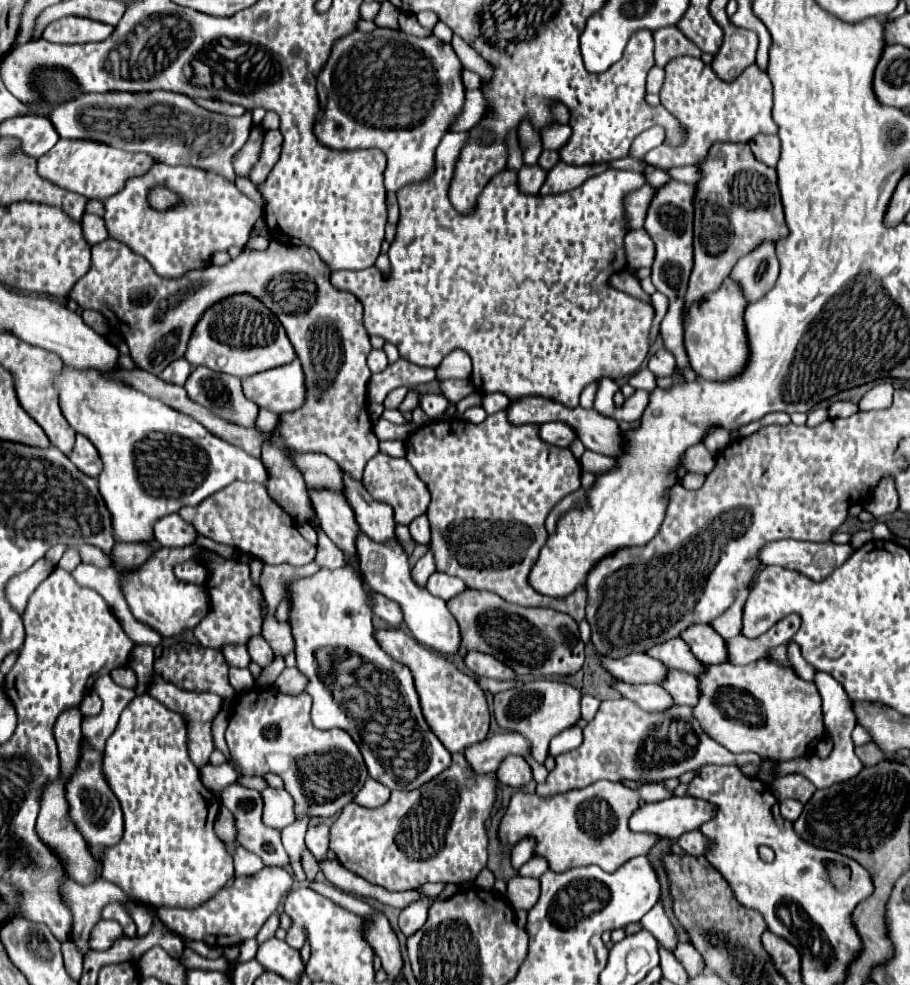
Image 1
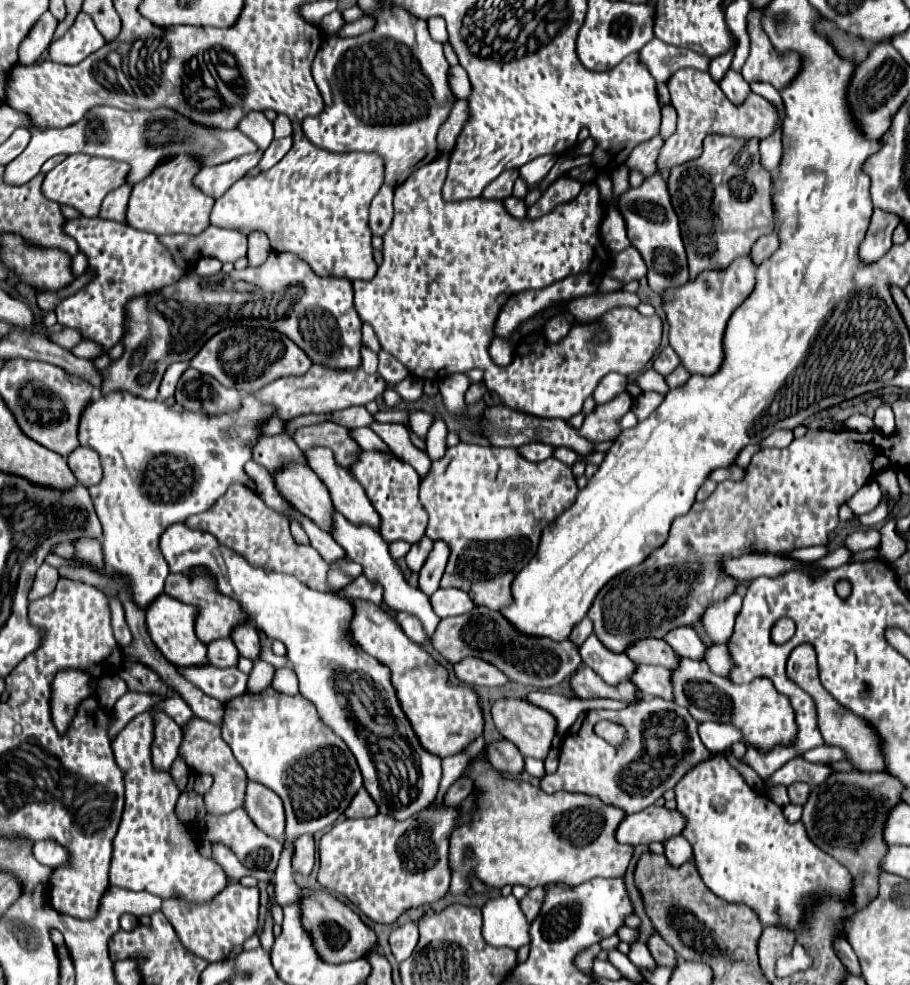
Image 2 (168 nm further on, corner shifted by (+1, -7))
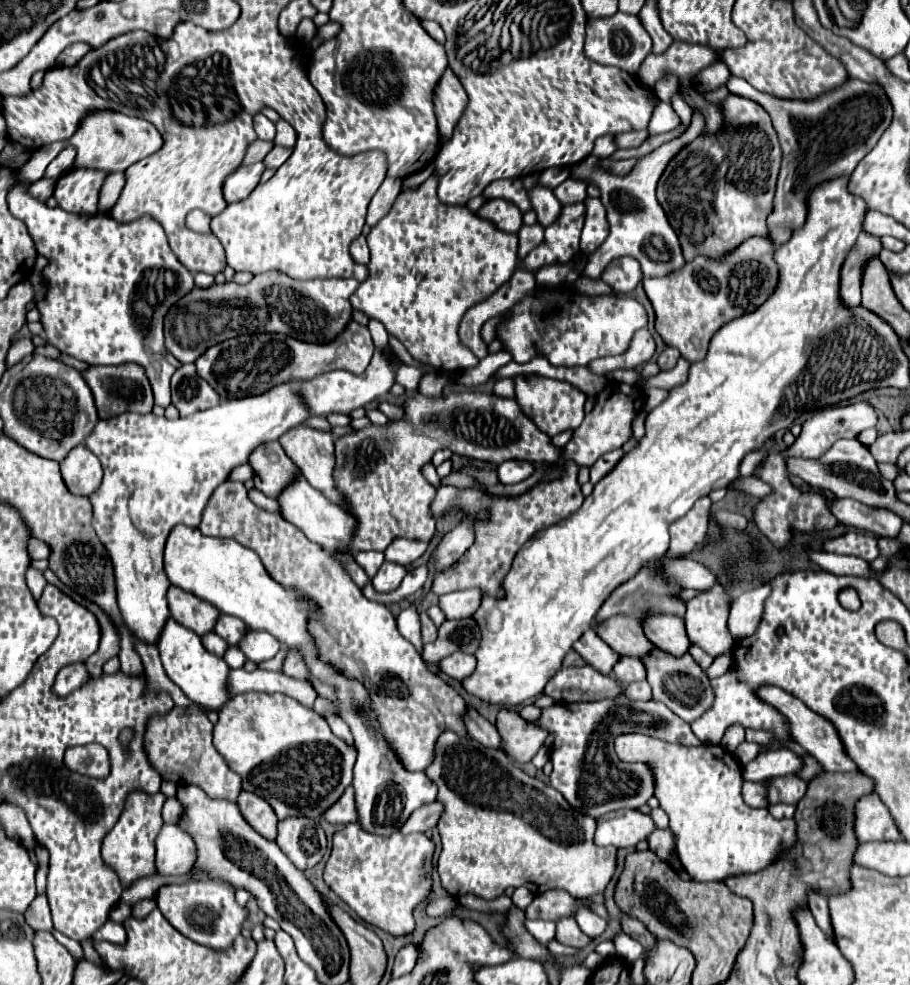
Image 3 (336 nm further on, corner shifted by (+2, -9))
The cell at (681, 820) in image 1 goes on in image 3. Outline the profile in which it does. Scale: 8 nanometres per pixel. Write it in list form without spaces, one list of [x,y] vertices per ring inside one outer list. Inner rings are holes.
[[[616,810],[614,814],[598,818],[594,842],[598,842],[598,846],[630,848],[646,840],[654,828],[654,820],[640,810]]]

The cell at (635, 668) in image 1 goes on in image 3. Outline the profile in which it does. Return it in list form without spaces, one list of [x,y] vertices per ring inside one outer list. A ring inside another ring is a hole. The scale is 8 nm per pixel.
[[[586,630],[586,634],[582,634],[572,648],[600,674],[610,674],[620,660],[620,654],[610,650],[610,646],[598,634],[594,634],[594,630]]]

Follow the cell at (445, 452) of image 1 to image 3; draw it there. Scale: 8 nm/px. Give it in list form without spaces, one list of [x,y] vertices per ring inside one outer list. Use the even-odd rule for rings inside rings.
[[[564,462],[562,466],[562,478],[554,478],[550,482],[538,482],[530,490],[518,496],[492,496],[484,490],[484,486],[496,486],[498,484],[498,474],[496,470],[486,470],[486,468],[476,468],[472,464],[466,464],[460,468],[462,474],[472,476],[478,486],[470,488],[456,488],[456,486],[440,486],[436,488],[436,496],[430,504],[430,514],[434,520],[444,518],[448,512],[462,512],[466,518],[470,518],[472,528],[474,528],[474,544],[462,554],[462,558],[436,574],[432,582],[432,592],[436,596],[456,592],[456,590],[468,590],[468,588],[480,588],[482,594],[490,594],[494,598],[504,596],[502,588],[502,578],[508,574],[512,560],[516,552],[540,530],[554,526],[556,522],[564,520],[572,512],[576,512],[584,496],[580,492],[580,484],[576,482],[578,466],[574,462]],[[486,512],[488,518],[480,518],[480,514]]]

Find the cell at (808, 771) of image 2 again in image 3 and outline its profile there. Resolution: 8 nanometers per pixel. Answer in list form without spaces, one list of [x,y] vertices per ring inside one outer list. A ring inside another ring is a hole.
[[[790,750],[764,752],[742,768],[744,780],[762,782],[766,778],[778,778],[788,774],[798,774],[802,770],[802,758]]]

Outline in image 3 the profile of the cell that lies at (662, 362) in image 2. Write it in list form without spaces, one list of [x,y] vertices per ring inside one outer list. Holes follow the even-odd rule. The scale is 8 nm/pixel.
[[[666,348],[666,350],[658,356],[658,366],[660,366],[660,370],[672,370],[672,368],[676,366],[678,358],[680,358],[680,352],[678,352],[676,348]]]

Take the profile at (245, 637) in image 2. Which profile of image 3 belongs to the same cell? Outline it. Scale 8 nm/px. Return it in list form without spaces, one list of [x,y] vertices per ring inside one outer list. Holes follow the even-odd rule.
[[[220,614],[220,620],[218,620],[214,632],[216,632],[218,636],[222,636],[230,646],[240,646],[240,642],[242,642],[242,638],[246,636],[248,628],[246,628],[246,624],[244,624],[240,618]]]

